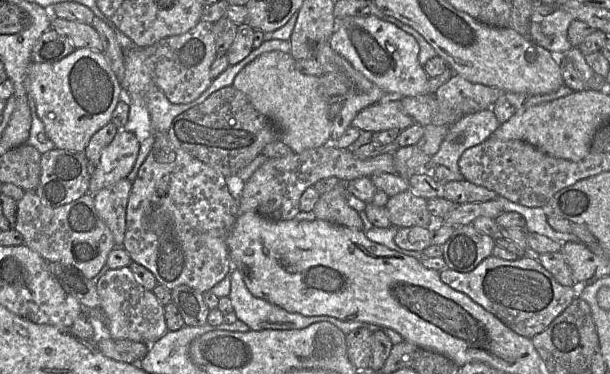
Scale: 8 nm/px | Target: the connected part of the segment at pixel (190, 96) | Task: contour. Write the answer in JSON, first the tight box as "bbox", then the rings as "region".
{"bbox":[143,20,217,104],"region":[[[200,20],[186,33],[164,38],[143,51],[153,82],[173,104],[196,100],[212,83],[210,69],[217,51],[214,24],[211,22]]]}

